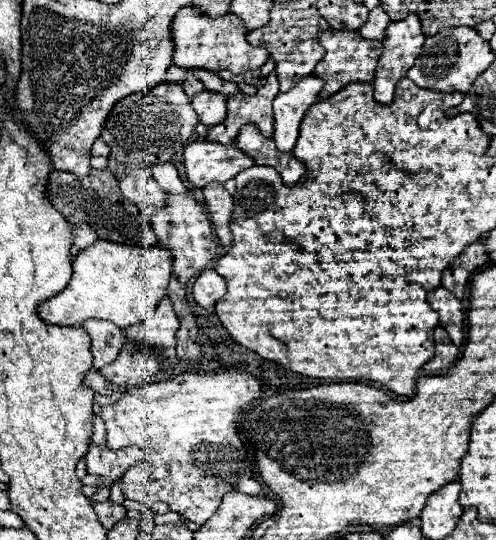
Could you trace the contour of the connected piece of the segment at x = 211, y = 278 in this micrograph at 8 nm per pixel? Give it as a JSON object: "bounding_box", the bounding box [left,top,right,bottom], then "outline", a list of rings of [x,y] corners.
{"bounding_box":[193,270,227,312],"outline":[[[203,270],[195,282],[193,282],[193,298],[199,306],[203,306],[205,310],[213,312],[215,304],[219,298],[223,298],[223,294],[227,292],[227,284],[225,280],[215,272],[215,270]]]}

